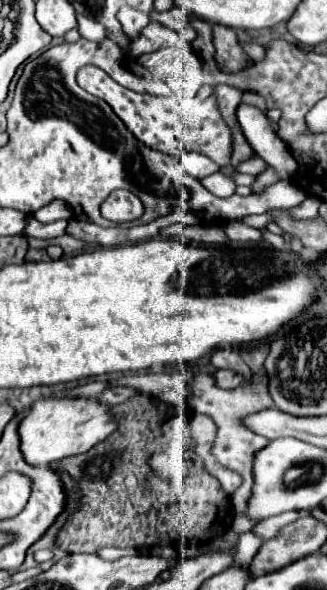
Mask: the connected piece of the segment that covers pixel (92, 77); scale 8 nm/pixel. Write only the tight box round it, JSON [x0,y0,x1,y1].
[77,66,231,166]

